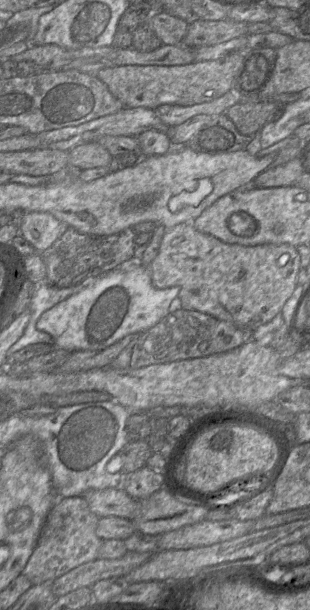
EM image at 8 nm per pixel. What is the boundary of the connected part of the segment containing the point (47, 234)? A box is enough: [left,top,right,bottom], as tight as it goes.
[19,212,68,252]

